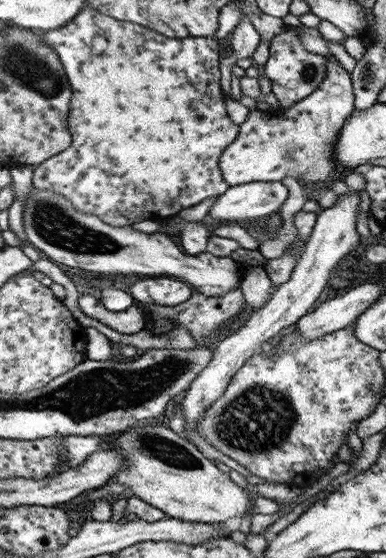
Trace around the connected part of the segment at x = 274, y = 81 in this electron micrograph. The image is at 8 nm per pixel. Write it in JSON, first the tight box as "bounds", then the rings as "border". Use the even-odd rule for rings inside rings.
{"bounds":[264,27,326,109],"border":[[[284,27],[278,35],[268,41],[268,59],[264,66],[264,75],[271,85],[271,93],[275,95],[280,109],[286,109],[294,102],[307,97],[315,91],[326,75],[326,58],[316,53],[308,52],[300,40],[294,27]]]}

